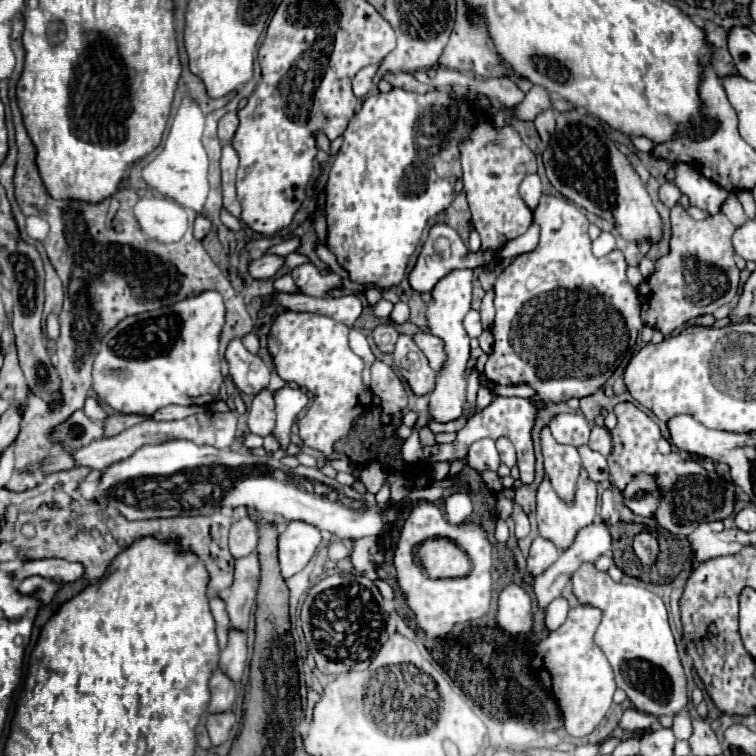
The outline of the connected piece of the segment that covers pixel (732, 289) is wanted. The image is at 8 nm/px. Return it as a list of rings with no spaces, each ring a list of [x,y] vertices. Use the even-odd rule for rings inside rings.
[[[683,206],[671,210],[669,254],[657,258],[653,274],[637,288],[645,326],[669,336],[689,320],[713,314],[717,308],[733,302],[739,290],[739,268],[735,266],[735,252],[731,246],[733,232],[735,226],[721,212],[697,222]]]

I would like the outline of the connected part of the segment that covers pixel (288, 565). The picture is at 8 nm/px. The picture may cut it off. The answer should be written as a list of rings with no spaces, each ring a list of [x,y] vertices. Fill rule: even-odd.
[[[305,522],[287,524],[285,532],[279,536],[279,564],[285,580],[307,566],[319,542],[321,542],[321,534],[315,526]]]

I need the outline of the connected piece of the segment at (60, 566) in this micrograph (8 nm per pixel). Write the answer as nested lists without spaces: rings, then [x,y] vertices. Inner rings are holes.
[[[43,558],[43,560],[25,562],[19,570],[13,572],[13,576],[17,582],[29,576],[43,576],[59,582],[75,582],[83,578],[83,572],[85,572],[85,566],[81,562],[67,562],[61,558]]]

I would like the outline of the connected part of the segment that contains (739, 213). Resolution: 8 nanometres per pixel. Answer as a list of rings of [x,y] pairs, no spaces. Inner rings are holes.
[[[729,194],[721,206],[721,212],[735,224],[735,226],[741,226],[745,222],[745,212],[743,212],[743,206],[737,198],[737,194]]]

